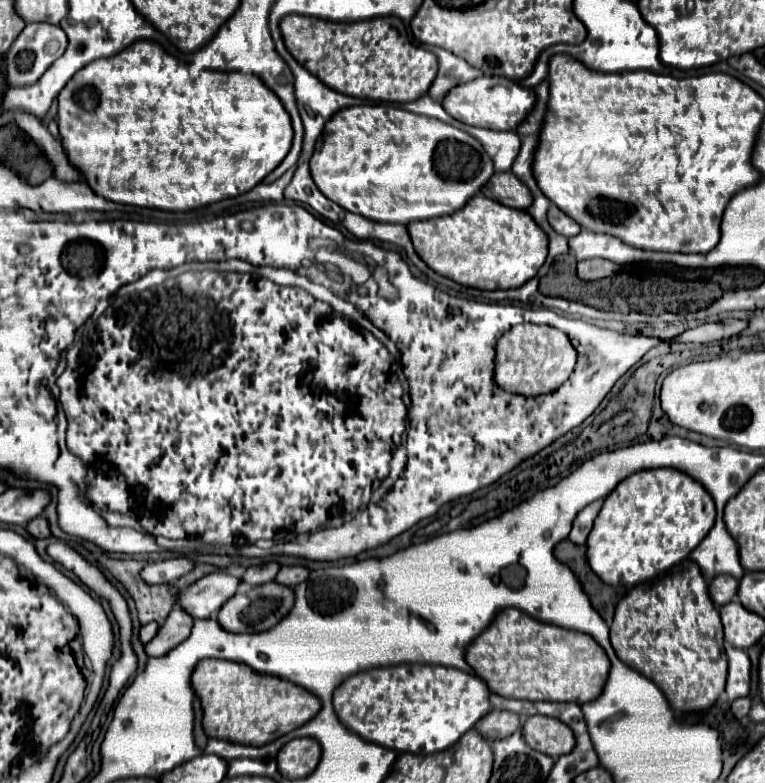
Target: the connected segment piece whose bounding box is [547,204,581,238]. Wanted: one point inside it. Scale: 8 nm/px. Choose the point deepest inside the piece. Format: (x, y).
(559, 221)

